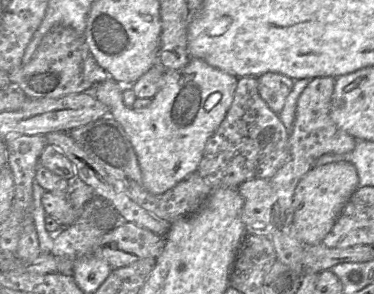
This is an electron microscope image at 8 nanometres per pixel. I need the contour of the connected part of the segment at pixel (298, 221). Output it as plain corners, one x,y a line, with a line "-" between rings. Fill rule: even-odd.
346,161
312,167
299,180
293,195
293,227
296,237
304,246
322,242
358,187
357,170

